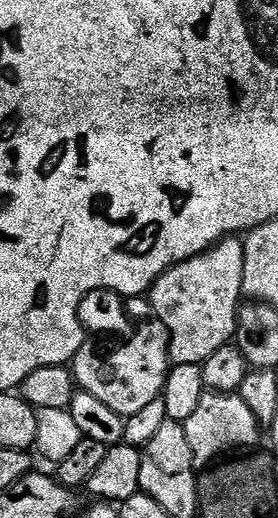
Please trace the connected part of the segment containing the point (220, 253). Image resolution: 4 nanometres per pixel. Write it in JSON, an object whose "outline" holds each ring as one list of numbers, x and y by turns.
{"outline":[[225,238,219,244,215,244,207,252,198,254,194,260,184,260,178,266,167,268,164,275,158,277,156,283,150,289,150,304,154,309,155,315,163,319,166,330,170,333,170,360,172,364,198,364,204,362,204,357,214,354,214,350,218,350,222,346,226,346,236,335,236,317,238,309,242,304,242,270,244,269,244,242,240,238]]}

